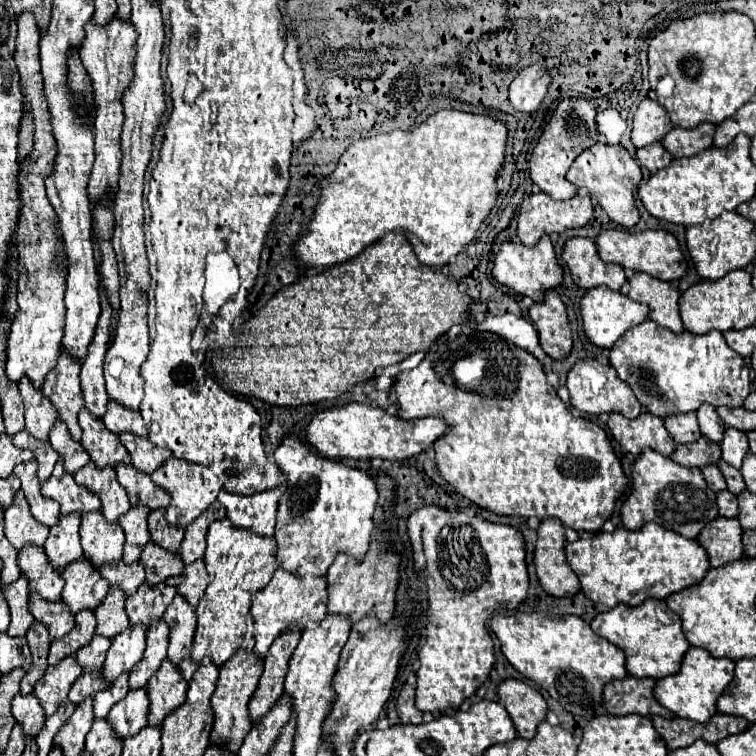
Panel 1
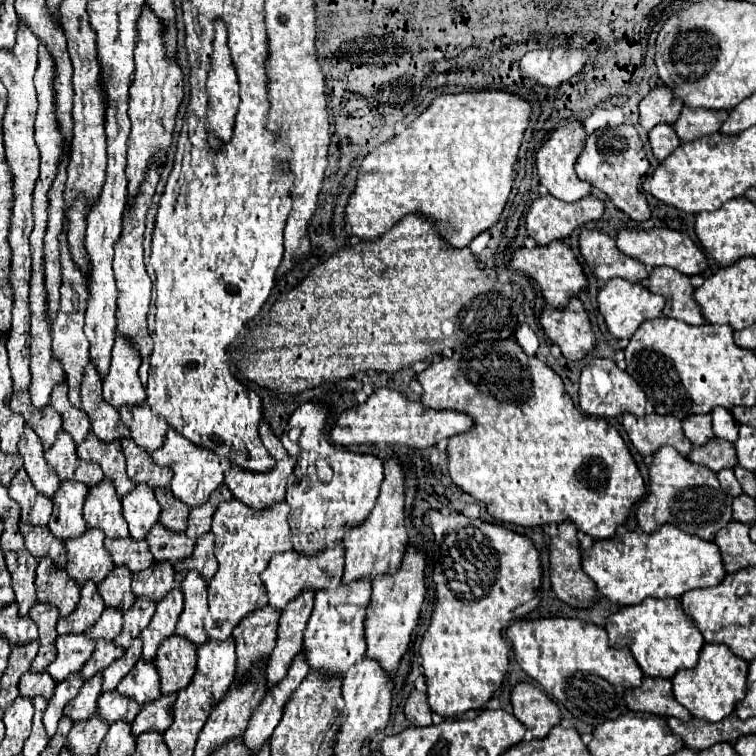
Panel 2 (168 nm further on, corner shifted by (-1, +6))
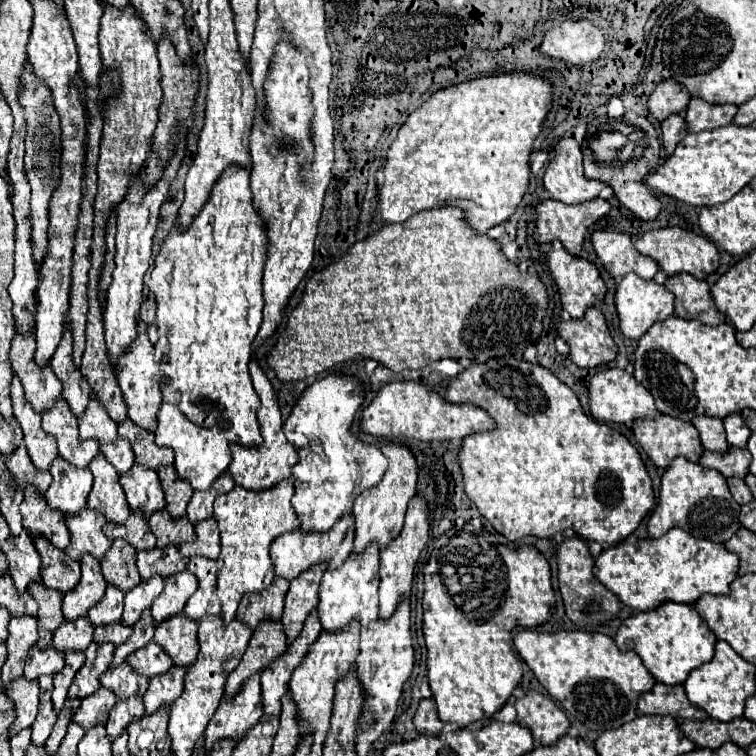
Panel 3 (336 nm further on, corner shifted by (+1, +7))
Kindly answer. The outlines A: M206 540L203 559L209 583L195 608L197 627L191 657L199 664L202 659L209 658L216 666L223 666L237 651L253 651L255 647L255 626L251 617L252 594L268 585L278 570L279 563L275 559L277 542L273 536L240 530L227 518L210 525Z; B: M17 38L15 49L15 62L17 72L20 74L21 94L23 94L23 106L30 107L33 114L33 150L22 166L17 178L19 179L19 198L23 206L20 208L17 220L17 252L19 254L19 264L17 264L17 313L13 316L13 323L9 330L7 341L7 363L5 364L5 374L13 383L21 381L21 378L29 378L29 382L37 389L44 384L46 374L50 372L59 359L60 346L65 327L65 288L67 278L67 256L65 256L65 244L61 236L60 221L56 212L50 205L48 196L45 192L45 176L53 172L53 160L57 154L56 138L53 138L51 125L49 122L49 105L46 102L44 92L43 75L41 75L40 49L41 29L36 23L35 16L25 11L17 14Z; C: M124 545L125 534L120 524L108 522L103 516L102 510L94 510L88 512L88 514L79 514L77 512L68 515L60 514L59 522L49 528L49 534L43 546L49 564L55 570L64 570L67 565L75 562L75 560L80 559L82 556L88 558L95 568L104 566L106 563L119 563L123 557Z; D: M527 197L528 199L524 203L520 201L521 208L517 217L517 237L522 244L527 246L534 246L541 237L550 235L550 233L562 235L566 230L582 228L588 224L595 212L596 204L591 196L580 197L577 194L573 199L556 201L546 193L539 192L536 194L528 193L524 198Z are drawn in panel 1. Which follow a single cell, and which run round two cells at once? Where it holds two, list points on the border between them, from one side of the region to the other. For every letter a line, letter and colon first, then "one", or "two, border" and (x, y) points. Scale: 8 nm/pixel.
A: one
B: one
C: two, border (81, 514), (78, 533), (83, 555)
D: one

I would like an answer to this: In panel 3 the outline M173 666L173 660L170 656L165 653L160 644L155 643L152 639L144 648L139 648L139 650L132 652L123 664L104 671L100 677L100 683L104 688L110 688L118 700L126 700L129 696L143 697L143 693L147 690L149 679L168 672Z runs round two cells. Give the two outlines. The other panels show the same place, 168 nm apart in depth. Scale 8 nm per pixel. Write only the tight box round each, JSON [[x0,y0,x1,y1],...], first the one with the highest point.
[[127,639,174,678],[100,661,149,700]]

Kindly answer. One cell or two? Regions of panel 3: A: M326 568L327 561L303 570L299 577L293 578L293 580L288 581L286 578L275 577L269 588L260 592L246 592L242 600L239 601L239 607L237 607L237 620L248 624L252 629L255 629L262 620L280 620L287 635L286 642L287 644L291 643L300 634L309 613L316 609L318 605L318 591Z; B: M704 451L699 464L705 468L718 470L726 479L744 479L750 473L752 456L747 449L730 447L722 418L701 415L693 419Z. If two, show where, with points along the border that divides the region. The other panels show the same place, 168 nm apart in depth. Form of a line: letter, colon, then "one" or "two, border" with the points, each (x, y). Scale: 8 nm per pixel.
A: two, border (290, 581), (284, 596), (280, 619)
B: two, border (730, 447), (725, 452), (704, 450)

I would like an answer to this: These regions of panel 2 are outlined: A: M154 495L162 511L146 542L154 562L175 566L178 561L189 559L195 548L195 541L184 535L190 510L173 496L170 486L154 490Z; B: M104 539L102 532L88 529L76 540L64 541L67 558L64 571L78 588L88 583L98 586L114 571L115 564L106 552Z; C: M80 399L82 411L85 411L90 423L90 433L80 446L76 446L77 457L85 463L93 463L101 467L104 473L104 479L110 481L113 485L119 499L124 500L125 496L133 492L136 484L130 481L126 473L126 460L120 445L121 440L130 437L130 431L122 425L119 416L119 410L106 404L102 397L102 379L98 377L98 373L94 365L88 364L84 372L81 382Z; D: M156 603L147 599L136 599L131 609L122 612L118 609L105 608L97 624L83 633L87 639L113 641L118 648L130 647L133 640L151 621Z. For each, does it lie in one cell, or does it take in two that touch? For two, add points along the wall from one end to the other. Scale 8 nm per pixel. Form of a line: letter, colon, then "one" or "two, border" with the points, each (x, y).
A: two, border (157, 522), (172, 531), (183, 533)
B: one
C: two, border (90, 433), (98, 440), (106, 443), (119, 442)
D: two, border (124, 612), (122, 615), (122, 626), (113, 640)

